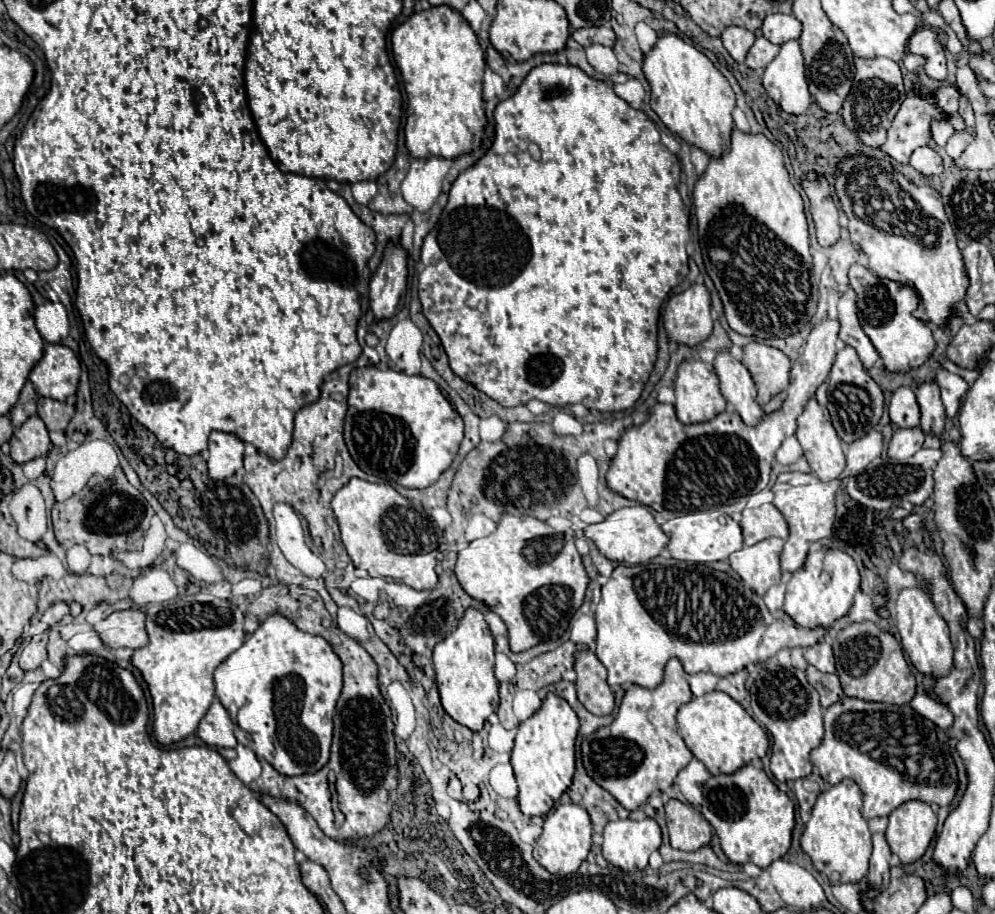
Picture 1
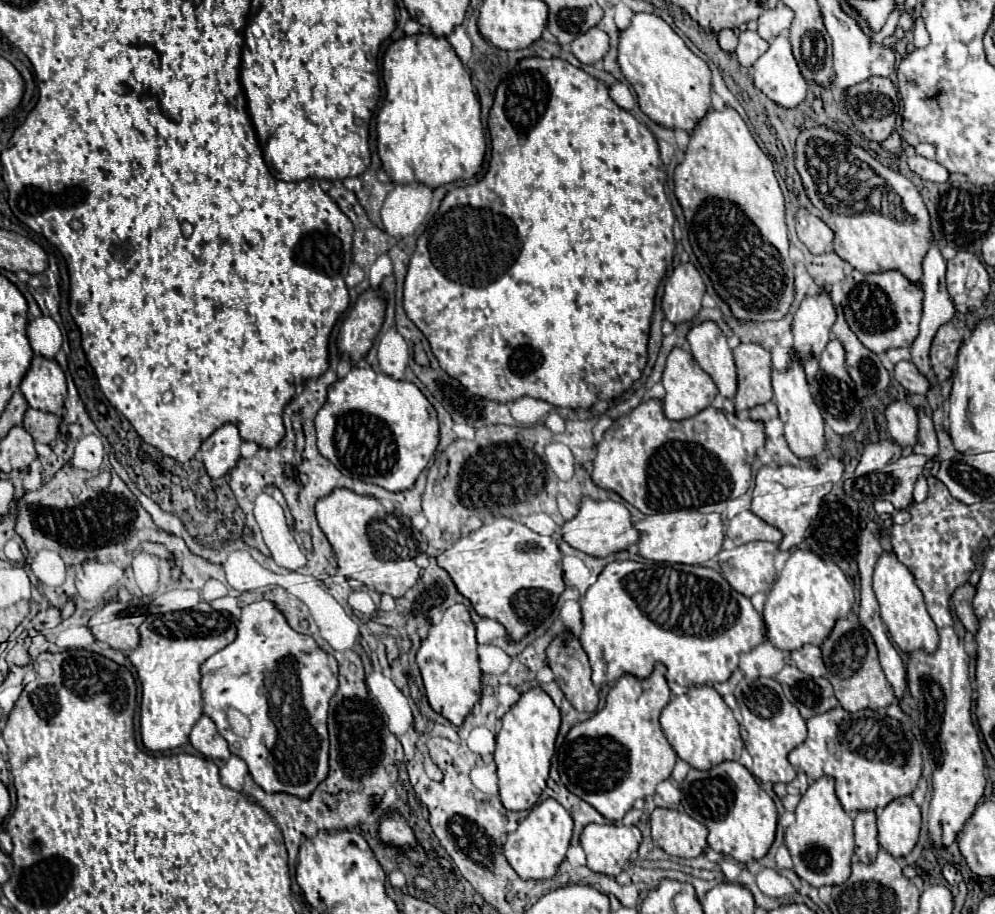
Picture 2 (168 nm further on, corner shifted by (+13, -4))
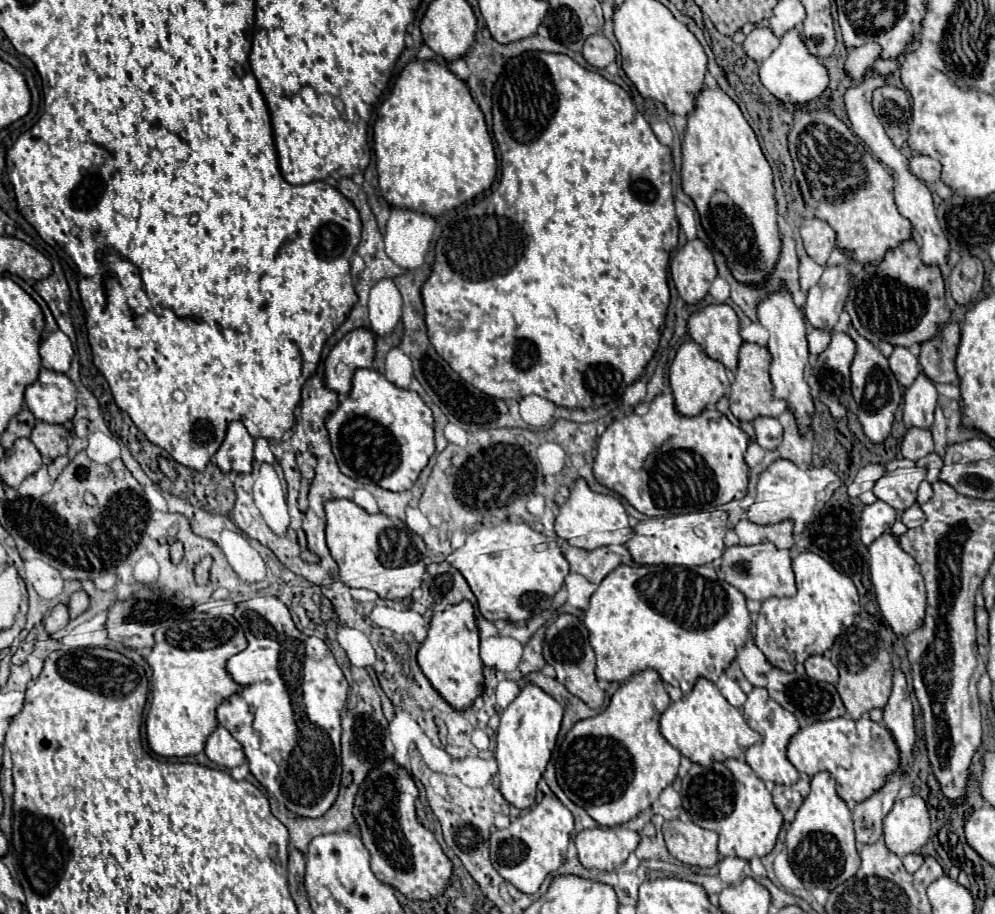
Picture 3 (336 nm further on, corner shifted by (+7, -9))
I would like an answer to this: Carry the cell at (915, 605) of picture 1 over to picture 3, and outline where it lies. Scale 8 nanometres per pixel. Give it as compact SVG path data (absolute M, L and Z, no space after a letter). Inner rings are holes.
M890 534L880 536L878 540L872 542L868 548L870 552L870 572L872 572L872 586L876 590L876 600L880 606L880 612L884 620L890 624L894 634L898 636L908 636L920 624L924 622L924 612L926 612L926 588L924 588L924 578L920 574L920 568L916 560L906 554L900 546L898 540Z

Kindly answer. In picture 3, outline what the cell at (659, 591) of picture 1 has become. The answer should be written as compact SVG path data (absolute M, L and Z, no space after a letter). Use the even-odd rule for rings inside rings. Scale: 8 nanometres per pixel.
M620 564L616 570L612 570L598 586L598 590L592 594L590 598L590 606L584 612L584 626L588 628L590 636L590 646L594 648L596 654L596 678L598 680L606 680L606 682L624 682L630 676L634 676L636 672L642 672L646 668L654 668L658 670L658 674L662 676L664 682L680 688L684 694L688 694L698 678L706 678L710 682L716 682L726 668L732 664L732 660L736 658L736 650L742 648L748 642L750 636L750 626L752 626L752 614L746 608L746 598L740 590L736 590L734 586L730 586L728 582L722 582L716 574L714 568L710 566L696 566L696 568L684 568L684 566L626 566Z

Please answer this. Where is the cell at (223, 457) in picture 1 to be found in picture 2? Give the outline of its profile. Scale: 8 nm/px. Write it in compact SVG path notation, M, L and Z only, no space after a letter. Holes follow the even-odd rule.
M226 423L220 429L216 429L202 443L200 447L202 461L212 479L222 477L236 467L240 459L240 445L242 445L242 437L238 435L238 427L232 423Z

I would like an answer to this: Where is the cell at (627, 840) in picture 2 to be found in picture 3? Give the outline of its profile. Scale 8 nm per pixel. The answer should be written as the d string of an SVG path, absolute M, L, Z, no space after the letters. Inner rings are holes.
M626 826L592 828L578 832L574 844L578 850L578 860L584 868L612 872L620 868L636 850L636 846L640 844L640 836Z

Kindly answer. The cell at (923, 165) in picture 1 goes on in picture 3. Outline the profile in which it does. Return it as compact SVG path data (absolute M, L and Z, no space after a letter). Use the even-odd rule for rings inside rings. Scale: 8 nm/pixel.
M912 156L910 158L910 172L914 176L918 176L920 180L924 180L926 184L932 184L940 178L940 162L930 158L930 156Z

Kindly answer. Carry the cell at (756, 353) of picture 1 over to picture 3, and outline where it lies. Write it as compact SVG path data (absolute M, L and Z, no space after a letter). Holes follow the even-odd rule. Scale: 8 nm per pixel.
M742 344L740 356L738 356L738 368L736 378L732 384L730 394L730 410L740 422L752 422L758 416L774 416L778 418L786 410L784 400L772 398L772 382L768 376L768 364L772 362L772 356L768 356L768 350L758 344Z

